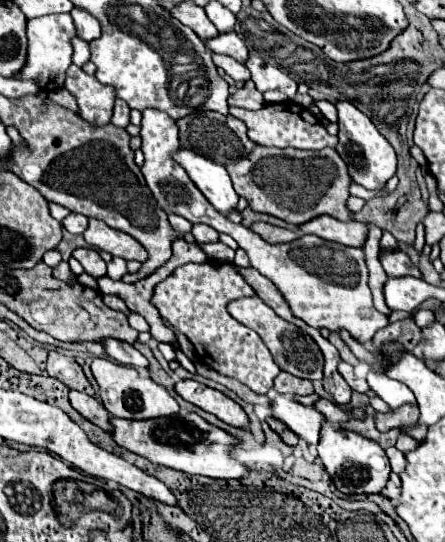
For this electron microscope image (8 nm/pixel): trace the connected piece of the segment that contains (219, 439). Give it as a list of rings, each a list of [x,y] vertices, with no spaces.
[[[188,413],[186,417],[164,417],[164,419],[146,419],[146,421],[130,421],[112,417],[112,439],[156,465],[164,465],[184,473],[198,473],[206,477],[220,477],[220,479],[238,479],[248,473],[248,469],[234,461],[228,455],[228,449],[234,447],[238,441],[230,437],[226,431],[206,423],[196,413]]]

